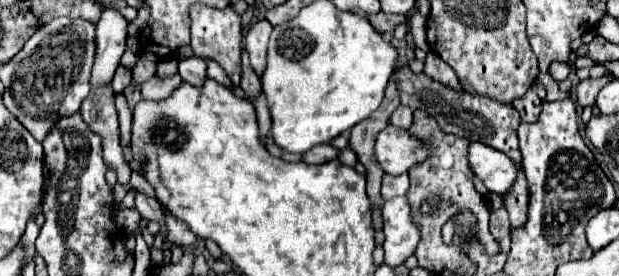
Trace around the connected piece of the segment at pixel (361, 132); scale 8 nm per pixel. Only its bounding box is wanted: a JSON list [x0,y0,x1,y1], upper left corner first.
[350,77,400,207]

